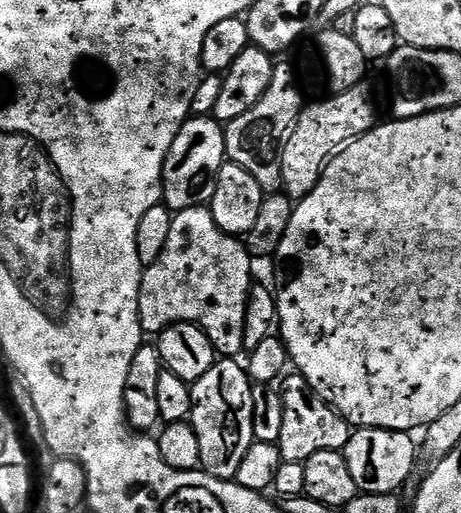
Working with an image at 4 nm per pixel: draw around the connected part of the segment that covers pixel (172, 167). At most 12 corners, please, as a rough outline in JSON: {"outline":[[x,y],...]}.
{"outline":[[190,117],[164,162],[163,206],[211,204],[224,127]]}

